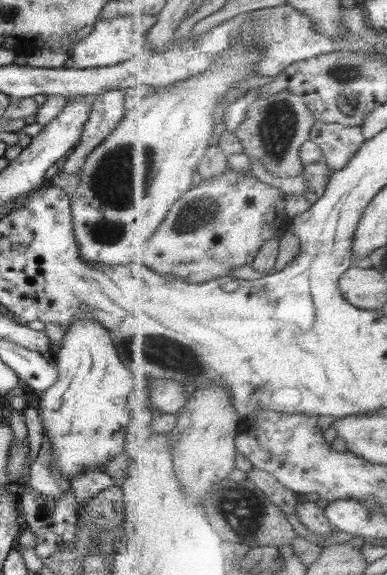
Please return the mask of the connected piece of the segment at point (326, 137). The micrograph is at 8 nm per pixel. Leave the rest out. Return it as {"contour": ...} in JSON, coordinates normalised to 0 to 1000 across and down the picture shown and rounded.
{"contour":[[[824,209],[804,231],[804,243],[835,257],[848,287],[884,296],[946,250],[941,219],[899,219]]]}

